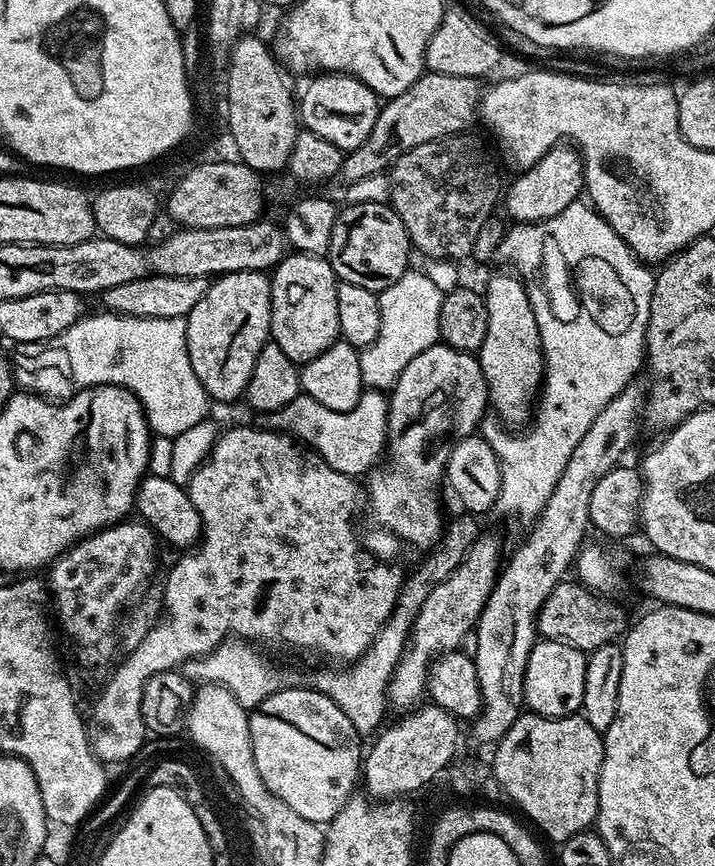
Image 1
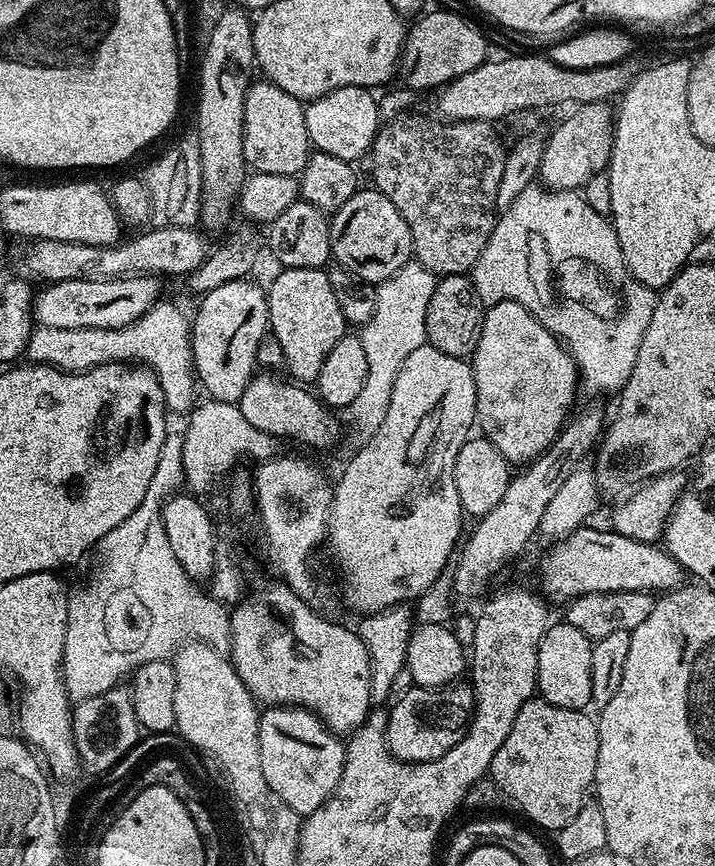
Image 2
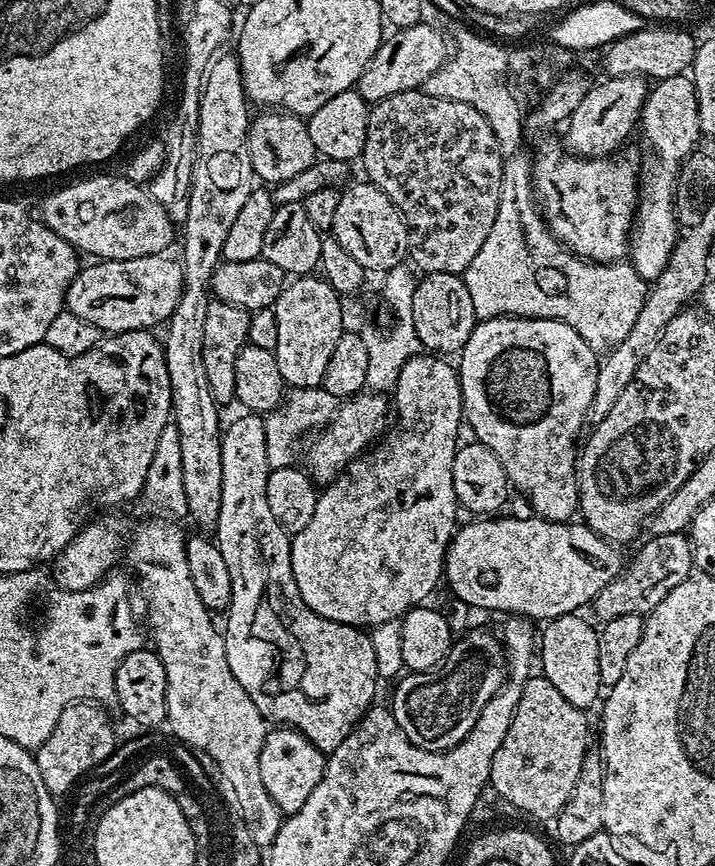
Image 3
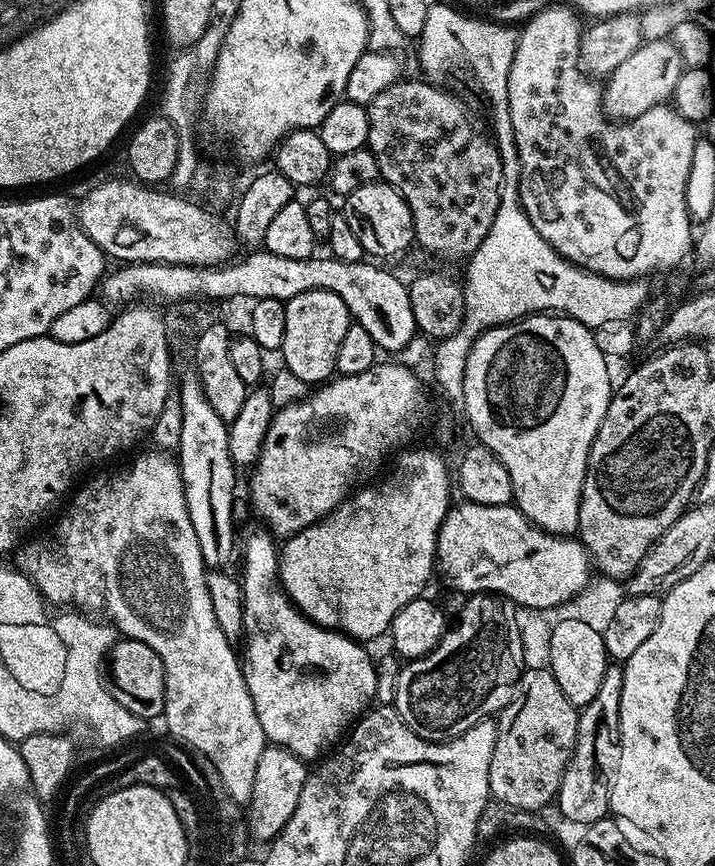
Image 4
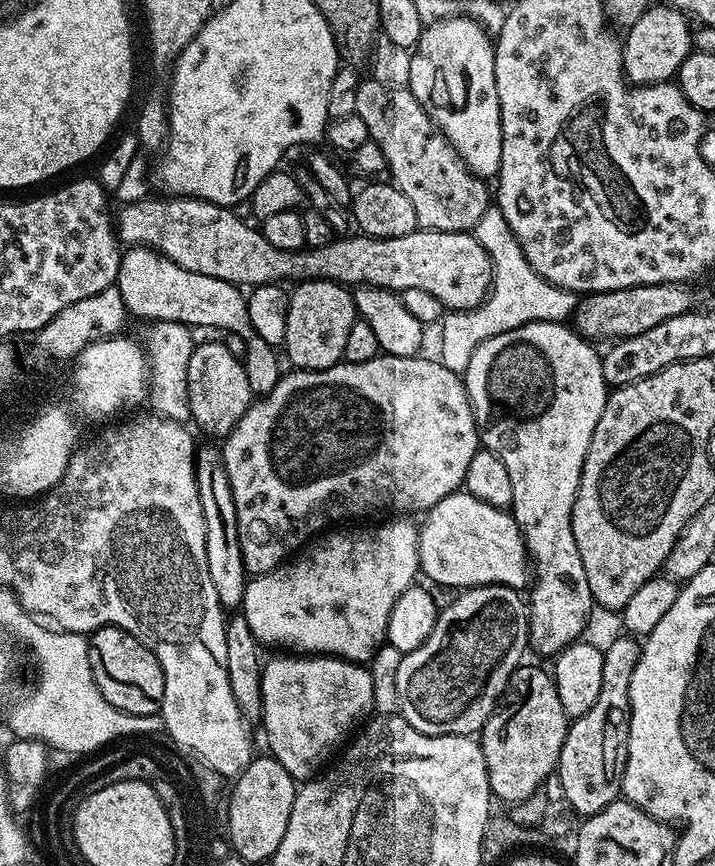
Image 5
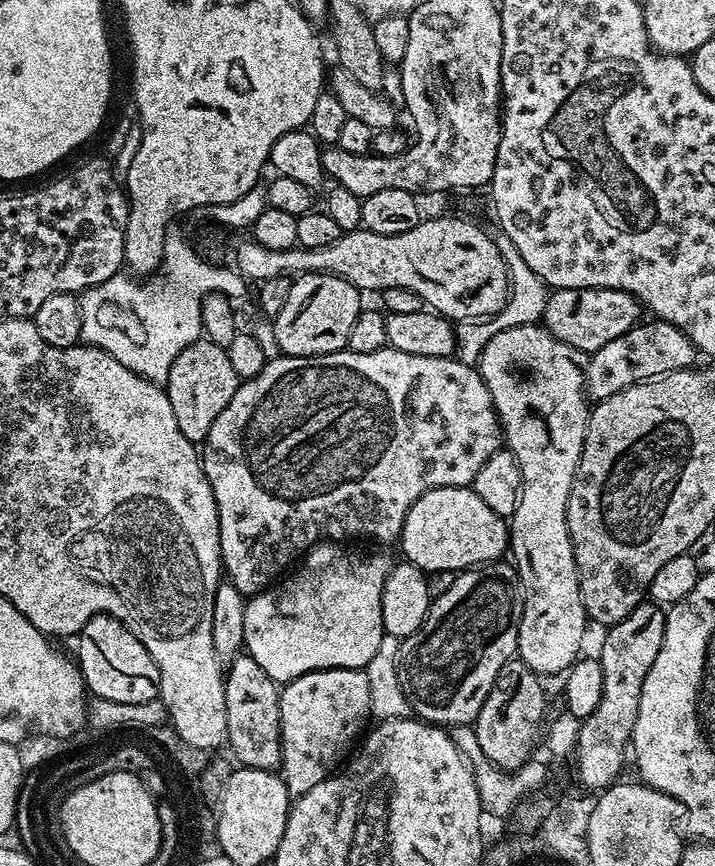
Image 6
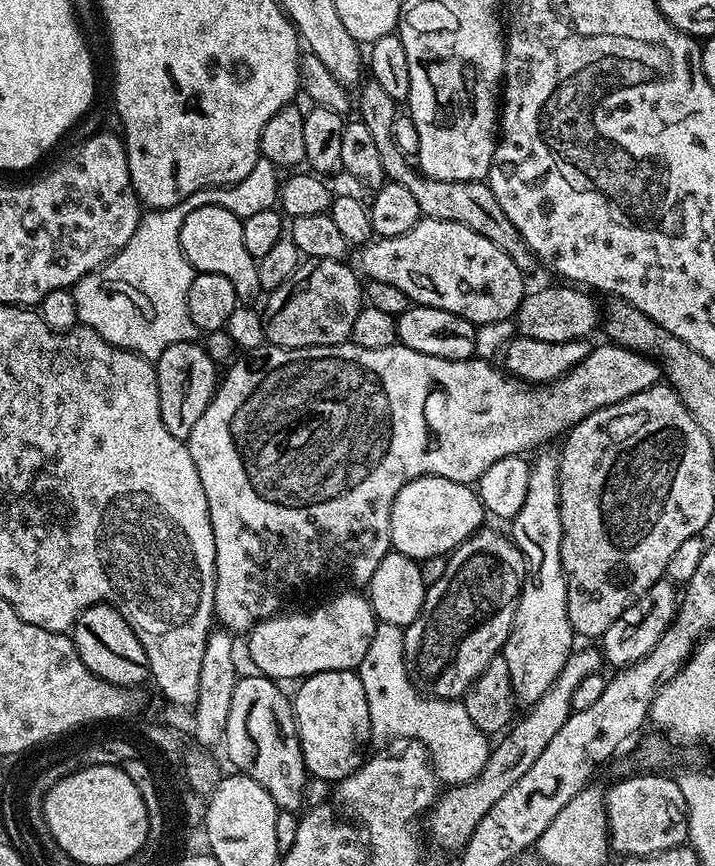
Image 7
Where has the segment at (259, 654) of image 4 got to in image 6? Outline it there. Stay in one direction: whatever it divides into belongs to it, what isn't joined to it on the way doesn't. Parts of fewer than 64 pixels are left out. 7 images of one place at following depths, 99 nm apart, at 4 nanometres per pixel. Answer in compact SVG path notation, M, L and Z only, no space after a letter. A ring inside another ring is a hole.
M327 668L287 681L280 688L278 772L284 777L289 797L295 798L306 794L306 790L314 790L318 782L333 775L353 751L358 737L365 731L364 723L371 716L371 688L364 670Z

